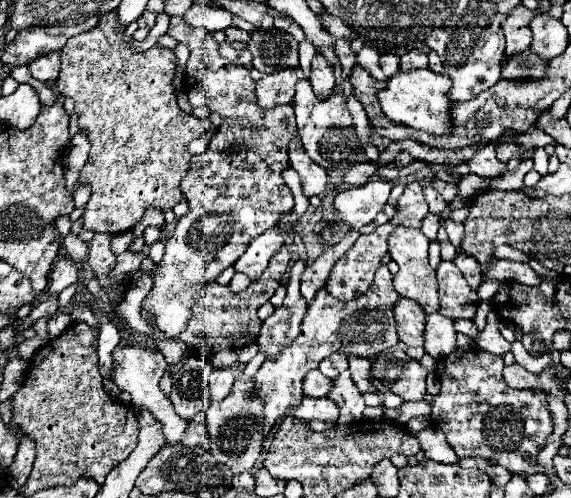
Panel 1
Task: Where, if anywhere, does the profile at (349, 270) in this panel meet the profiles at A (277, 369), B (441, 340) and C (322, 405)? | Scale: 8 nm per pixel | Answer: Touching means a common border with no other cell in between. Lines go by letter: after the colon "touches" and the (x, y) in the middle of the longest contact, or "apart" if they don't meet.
A: touches (357, 296)
B: apart
C: apart

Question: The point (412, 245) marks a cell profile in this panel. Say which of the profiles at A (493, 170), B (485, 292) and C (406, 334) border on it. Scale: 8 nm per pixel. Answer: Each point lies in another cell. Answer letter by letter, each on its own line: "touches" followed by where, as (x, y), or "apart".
A: apart
B: apart
C: touches (416, 302)

